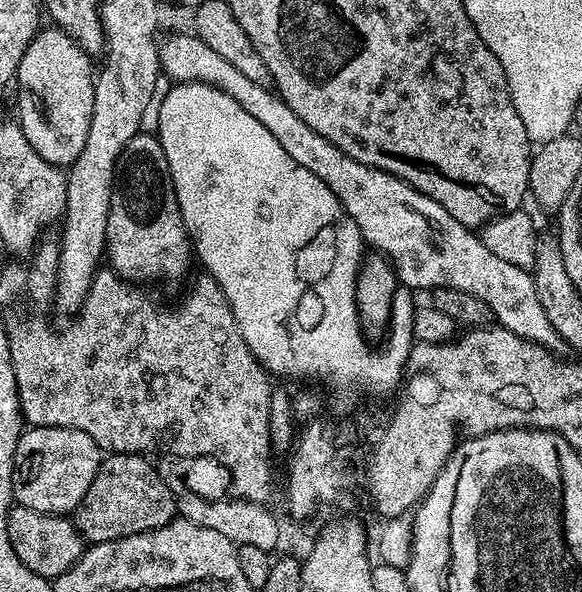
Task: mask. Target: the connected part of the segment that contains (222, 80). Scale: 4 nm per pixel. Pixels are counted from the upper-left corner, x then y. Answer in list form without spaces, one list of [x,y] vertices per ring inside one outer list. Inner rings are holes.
[[[191,32],[188,33],[176,33],[173,37],[168,37],[165,41],[163,38],[159,42],[160,68],[163,76],[171,77],[176,83],[197,81],[203,85],[212,85],[215,89],[220,89],[226,95],[230,95],[230,99],[234,99],[234,103],[238,103],[243,110],[254,115],[254,119],[258,119],[258,123],[262,123],[262,127],[266,127],[266,131],[270,131],[270,135],[274,135],[274,139],[278,139],[282,151],[286,151],[286,155],[290,155],[290,159],[294,159],[294,163],[298,163],[298,167],[306,167],[306,171],[318,175],[318,179],[322,179],[322,183],[326,183],[326,187],[330,187],[330,191],[334,191],[334,195],[342,203],[342,207],[350,215],[350,219],[354,219],[354,223],[360,228],[360,235],[365,242],[371,248],[373,245],[376,248],[373,250],[377,254],[383,255],[391,261],[401,286],[409,285],[412,289],[428,289],[427,291],[438,289],[466,291],[470,295],[482,299],[482,303],[486,303],[490,307],[493,318],[504,329],[514,331],[522,339],[538,343],[543,349],[560,351],[565,348],[564,340],[560,338],[558,331],[554,331],[554,323],[550,323],[550,319],[546,319],[546,311],[542,311],[542,303],[538,303],[536,283],[529,270],[514,267],[514,263],[506,263],[506,259],[492,254],[487,249],[486,243],[482,243],[480,236],[462,223],[458,223],[458,219],[454,219],[454,215],[450,215],[450,211],[446,211],[446,207],[442,207],[442,203],[434,203],[434,199],[422,195],[422,191],[410,187],[405,181],[386,171],[375,169],[366,163],[358,163],[358,159],[350,159],[350,155],[346,155],[341,149],[334,147],[334,143],[330,143],[330,139],[322,139],[322,135],[318,135],[318,131],[314,131],[314,127],[306,127],[306,123],[302,123],[302,119],[298,119],[298,115],[294,115],[294,111],[290,111],[290,107],[286,107],[286,103],[279,93],[265,85],[259,85],[246,79],[246,75],[242,75],[242,71],[237,71],[233,65],[226,63],[226,59],[222,59],[222,55],[210,51],[210,47],[206,47],[206,43],[202,43],[200,37]]]

